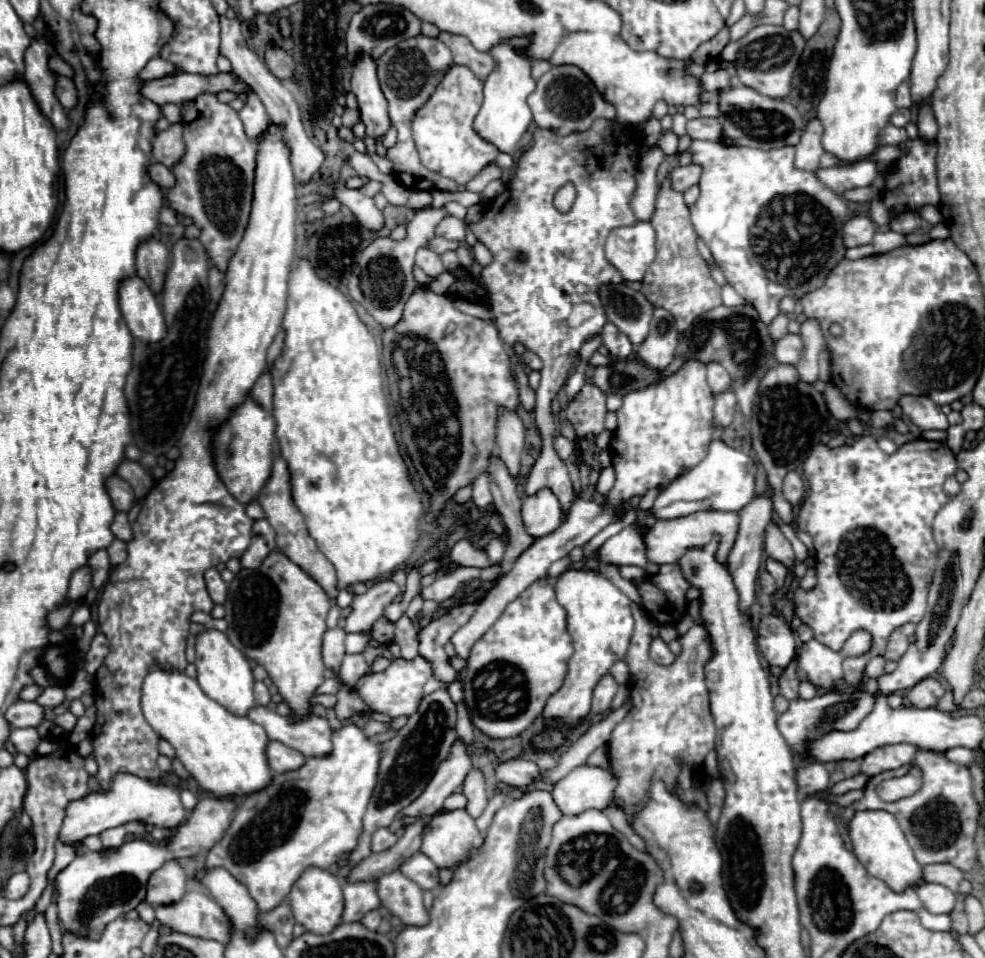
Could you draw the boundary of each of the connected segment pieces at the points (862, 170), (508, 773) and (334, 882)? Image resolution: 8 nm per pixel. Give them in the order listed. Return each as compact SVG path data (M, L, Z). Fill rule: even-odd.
M860 160L846 168L818 168L814 174L824 186L832 188L836 194L844 194L852 188L870 186L878 176L878 170L874 162Z
M512 758L506 762L500 762L496 768L496 780L508 786L524 788L532 784L540 776L540 768L534 762L526 762L522 758Z
M316 866L306 868L304 874L292 886L288 900L290 900L290 906L292 906L294 920L298 924L302 924L308 932L328 934L328 932L332 932L332 928L336 928L340 924L340 916L342 916L342 908L344 908L342 884L340 884L338 876L332 874L330 870L316 868Z

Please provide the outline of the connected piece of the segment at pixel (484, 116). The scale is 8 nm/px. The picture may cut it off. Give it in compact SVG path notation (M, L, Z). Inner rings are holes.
M532 34L504 38L490 50L496 66L484 82L484 102L474 120L474 128L482 138L498 146L500 152L514 152L518 140L532 122L532 112L526 104L526 98L536 90L536 80L532 78L532 58L520 54L528 50L528 44L532 44Z

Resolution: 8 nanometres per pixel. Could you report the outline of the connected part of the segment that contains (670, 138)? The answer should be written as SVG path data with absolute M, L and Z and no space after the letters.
M668 130L668 132L660 134L660 138L658 138L658 142L654 146L642 146L642 148L644 150L660 148L666 156L674 156L674 154L678 154L678 136L672 130Z

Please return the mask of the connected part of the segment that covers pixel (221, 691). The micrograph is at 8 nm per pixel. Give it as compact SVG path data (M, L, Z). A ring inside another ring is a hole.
M204 628L196 636L196 670L198 670L198 684L200 688L218 704L226 706L230 712L244 716L256 702L254 702L254 676L248 658L228 640L228 636L220 630Z

